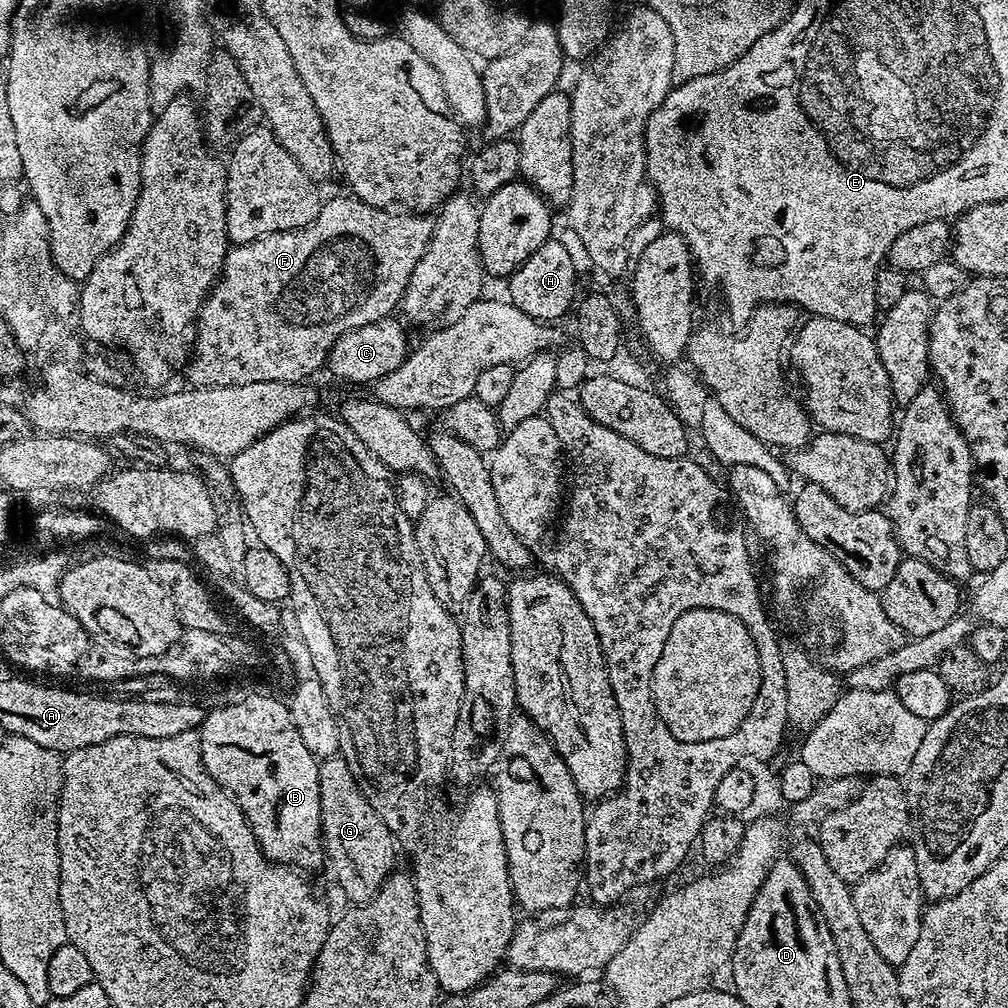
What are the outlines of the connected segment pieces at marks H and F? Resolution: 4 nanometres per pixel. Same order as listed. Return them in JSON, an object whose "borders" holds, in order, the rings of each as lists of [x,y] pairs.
{"borders":[[[[550,238],[542,246],[538,246],[538,250],[534,250],[534,254],[530,254],[530,258],[526,258],[526,262],[522,262],[516,272],[507,277],[507,299],[530,318],[556,322],[559,316],[564,316],[567,312],[569,315],[577,299],[576,280],[578,273],[574,270],[574,262],[570,262],[566,246],[562,246],[559,238]]],[[[345,194],[345,196],[336,196],[333,200],[325,199],[320,205],[320,213],[314,218],[314,222],[310,222],[304,228],[295,228],[294,230],[286,230],[285,232],[271,232],[266,234],[262,238],[257,240],[251,240],[249,244],[237,244],[235,246],[229,247],[228,256],[224,259],[224,271],[222,273],[222,278],[217,280],[216,287],[212,289],[208,294],[208,299],[205,300],[203,308],[200,309],[199,317],[194,325],[194,336],[196,332],[196,353],[192,356],[192,365],[188,368],[188,376],[192,379],[191,383],[193,385],[199,386],[201,388],[225,388],[226,386],[246,386],[247,384],[253,384],[254,382],[282,382],[283,384],[298,384],[307,381],[308,376],[312,376],[321,367],[325,367],[326,361],[330,353],[332,353],[332,347],[336,345],[338,341],[343,338],[347,332],[352,330],[358,330],[362,326],[370,326],[374,322],[379,320],[387,320],[393,315],[392,312],[401,307],[404,291],[406,286],[410,282],[410,274],[414,274],[414,270],[418,266],[418,262],[422,258],[422,254],[426,254],[428,249],[428,244],[432,241],[432,225],[433,221],[429,219],[427,215],[424,214],[400,214],[404,216],[395,216],[395,211],[385,210],[382,208],[375,208],[369,204],[363,204],[361,200],[356,199],[355,196],[351,194]]]]}

